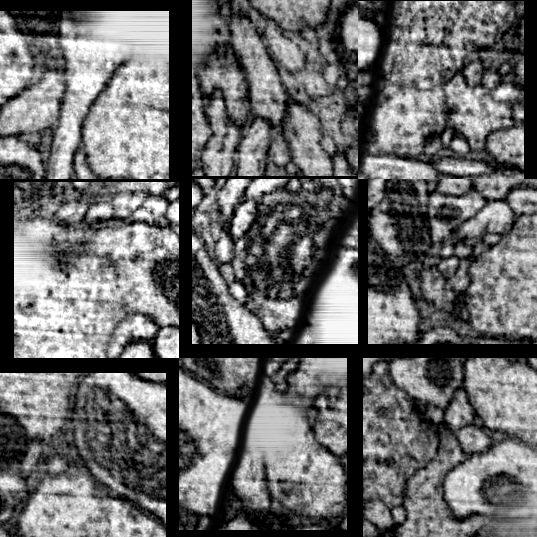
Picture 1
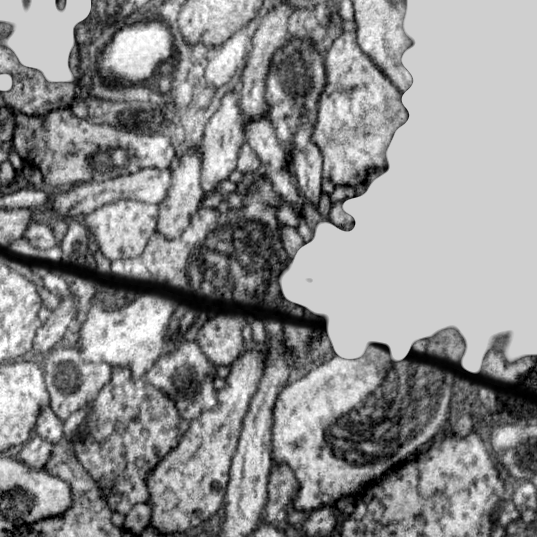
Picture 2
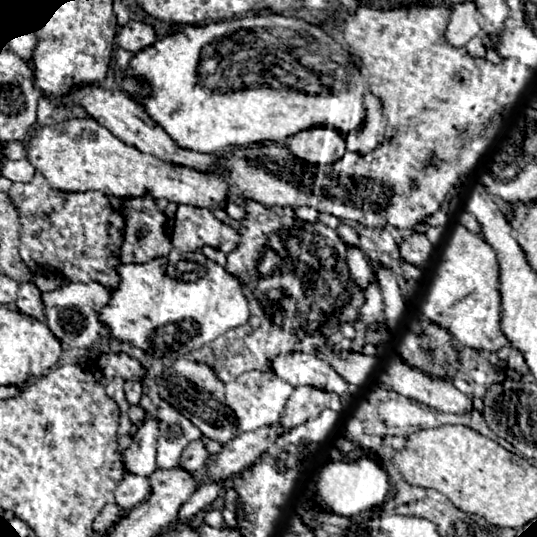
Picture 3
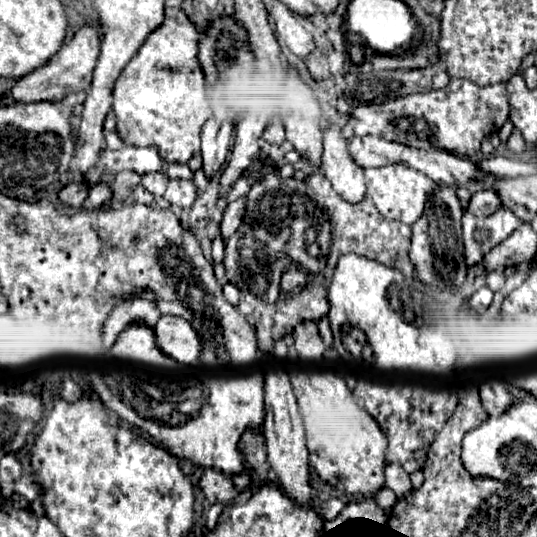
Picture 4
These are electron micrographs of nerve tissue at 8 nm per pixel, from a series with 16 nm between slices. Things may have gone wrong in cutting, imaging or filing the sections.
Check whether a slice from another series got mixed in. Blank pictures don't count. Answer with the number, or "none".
none

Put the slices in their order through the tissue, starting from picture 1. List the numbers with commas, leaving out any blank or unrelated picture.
1, 3, 4, 2

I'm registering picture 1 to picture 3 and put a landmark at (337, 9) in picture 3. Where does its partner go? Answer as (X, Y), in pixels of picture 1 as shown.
(47, 447)

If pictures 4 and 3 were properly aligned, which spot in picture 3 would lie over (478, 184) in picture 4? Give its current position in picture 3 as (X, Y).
(212, 464)

